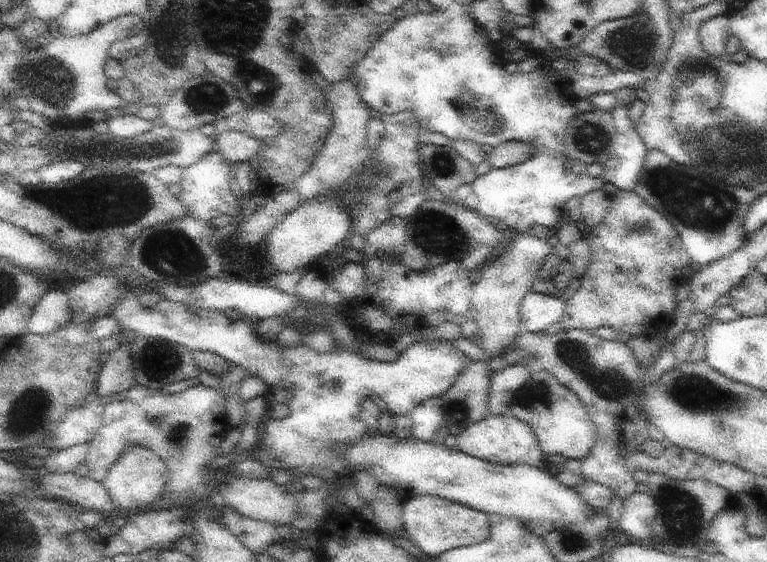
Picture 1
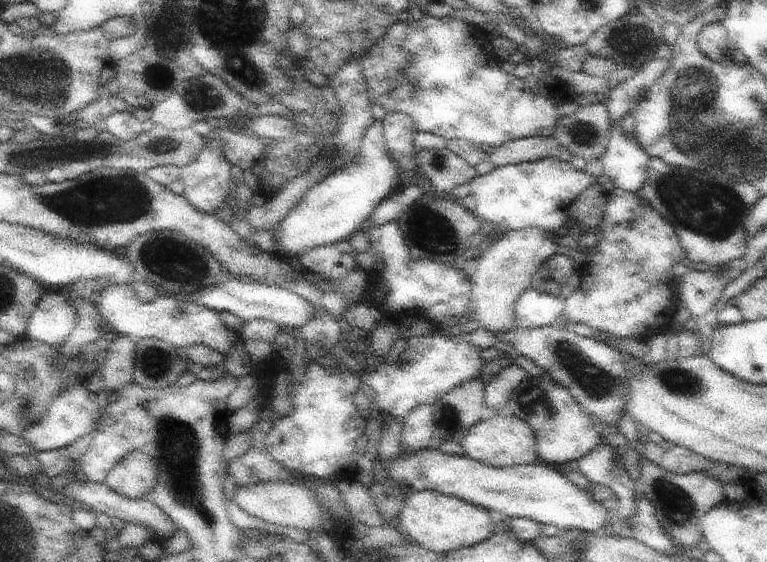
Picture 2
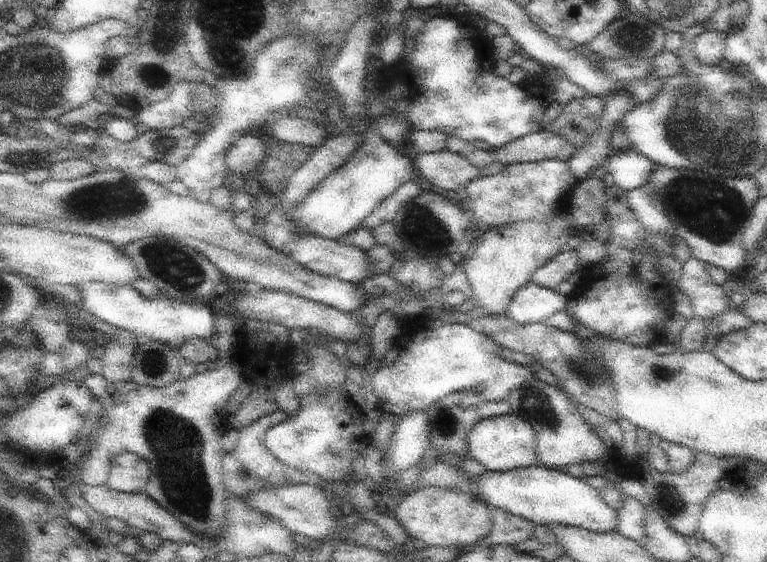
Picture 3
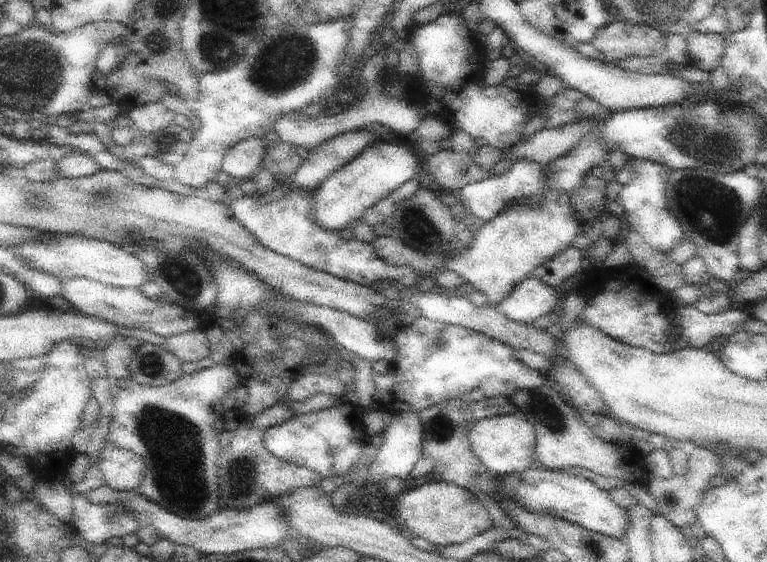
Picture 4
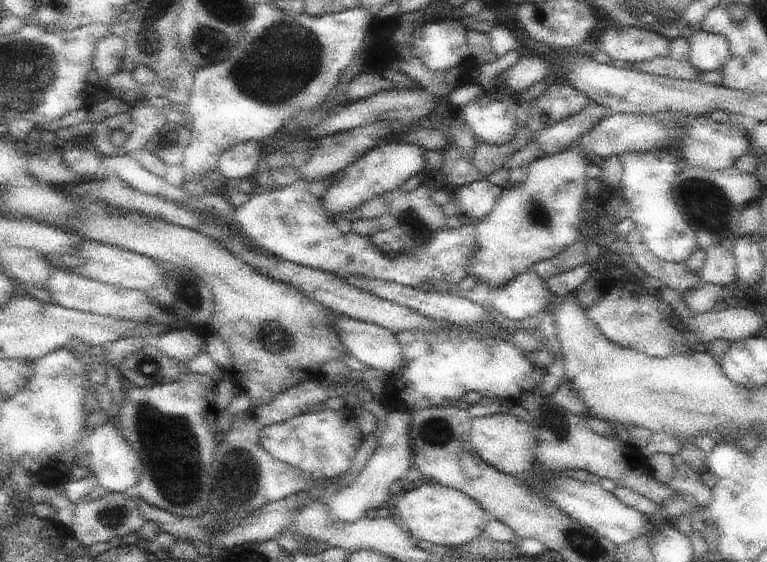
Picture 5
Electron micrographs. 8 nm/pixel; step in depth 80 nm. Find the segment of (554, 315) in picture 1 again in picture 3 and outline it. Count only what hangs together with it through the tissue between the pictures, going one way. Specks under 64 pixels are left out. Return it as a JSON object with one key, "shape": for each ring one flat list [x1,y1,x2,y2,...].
{"shape":[[530,280,514,294,507,316,519,324,545,323,552,314,567,311,567,307,565,296]]}

